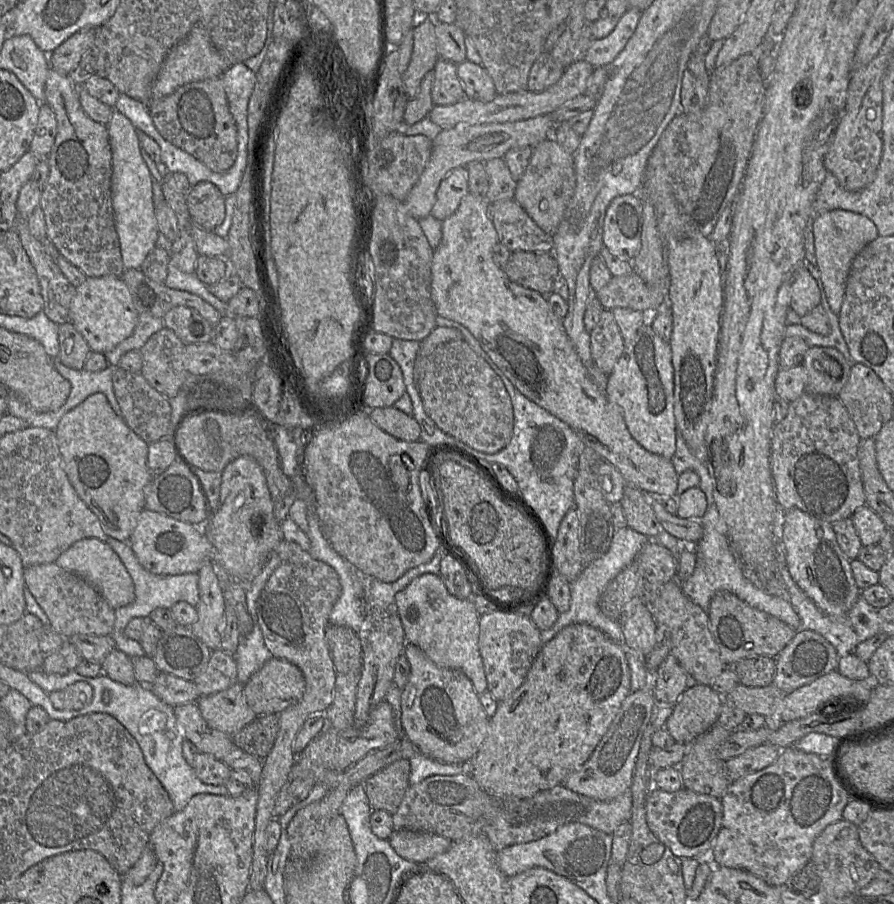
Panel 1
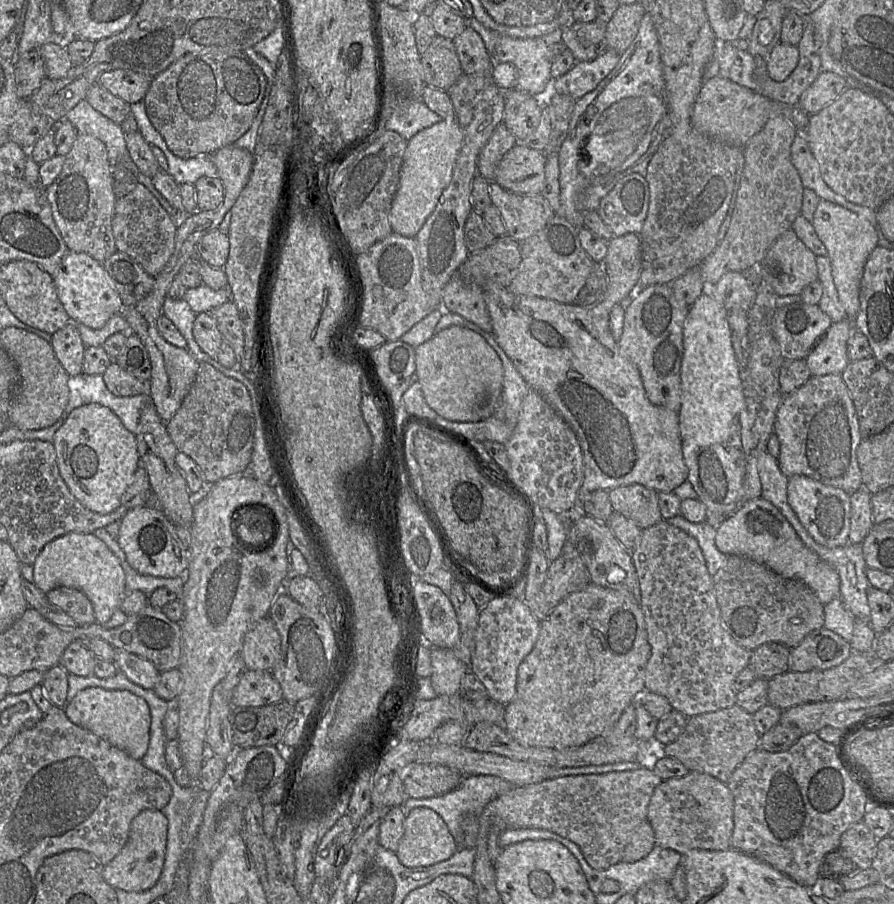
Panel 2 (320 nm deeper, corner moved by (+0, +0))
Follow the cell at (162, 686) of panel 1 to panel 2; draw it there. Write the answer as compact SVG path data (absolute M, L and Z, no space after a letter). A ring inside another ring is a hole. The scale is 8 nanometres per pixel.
M116 650L113 663L131 682L144 689L153 690L160 672L148 660L125 650Z

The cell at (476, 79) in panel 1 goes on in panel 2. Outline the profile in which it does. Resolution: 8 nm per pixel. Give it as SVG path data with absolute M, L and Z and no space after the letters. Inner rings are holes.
M471 27L456 36L453 40L456 52L466 74L491 74L492 59L481 36Z

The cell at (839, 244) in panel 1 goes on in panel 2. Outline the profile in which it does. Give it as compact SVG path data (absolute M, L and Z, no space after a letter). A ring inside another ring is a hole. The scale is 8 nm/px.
M821 199L814 212L811 224L827 249L834 284L847 318L854 320L860 306L860 282L864 266L874 248L878 246L876 230L866 219L855 212Z

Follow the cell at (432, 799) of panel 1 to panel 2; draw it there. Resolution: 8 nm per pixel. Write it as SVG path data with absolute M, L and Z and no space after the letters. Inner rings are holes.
M641 767L636 770L626 770L626 771L613 771L601 774L583 774L583 775L567 775L562 777L550 778L544 780L542 782L526 785L526 786L516 786L510 792L500 795L493 800L491 800L484 808L482 814L477 817L475 815L466 815L462 818L462 830L464 832L464 847L466 848L475 848L476 841L478 838L478 834L481 829L481 837L487 837L487 844L488 844L488 834L491 826L495 823L502 823L505 828L511 829L519 829L519 828L530 828L530 829L541 829L541 830L548 830L553 833L556 833L564 838L567 838L574 843L576 843L586 861L589 865L597 870L604 870L609 868L610 866L617 864L622 861L622 855L624 852L625 847L627 846L630 838L635 831L635 829L645 820L647 820L647 812L649 802L652 796L654 789L661 783L662 779L658 777L652 769Z

